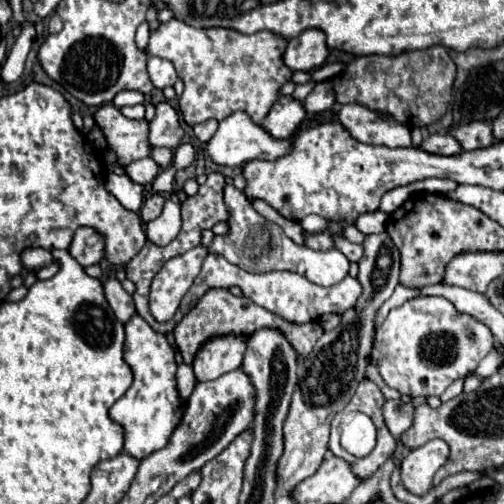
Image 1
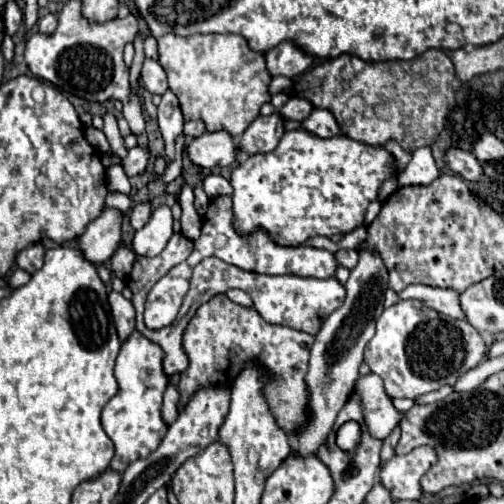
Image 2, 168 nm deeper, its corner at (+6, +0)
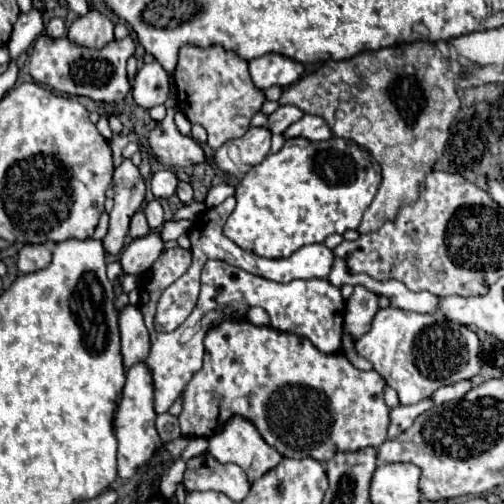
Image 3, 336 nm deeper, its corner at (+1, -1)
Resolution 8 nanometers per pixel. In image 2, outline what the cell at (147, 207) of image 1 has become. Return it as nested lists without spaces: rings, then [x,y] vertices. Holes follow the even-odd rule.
[[[142,202],[142,204],[136,204],[132,208],[132,214],[130,214],[130,224],[134,230],[140,230],[148,220],[150,220],[150,214],[152,214],[152,206],[150,202]]]

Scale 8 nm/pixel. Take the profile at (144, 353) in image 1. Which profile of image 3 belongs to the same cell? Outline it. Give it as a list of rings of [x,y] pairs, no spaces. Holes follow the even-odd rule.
[[[137,363],[127,371],[127,383],[123,387],[123,401],[115,415],[115,431],[119,441],[119,477],[133,477],[143,465],[149,463],[149,459],[155,453],[155,447],[159,445],[159,433],[155,429],[155,411],[153,411],[153,385],[151,385],[151,373],[145,367],[145,363]]]

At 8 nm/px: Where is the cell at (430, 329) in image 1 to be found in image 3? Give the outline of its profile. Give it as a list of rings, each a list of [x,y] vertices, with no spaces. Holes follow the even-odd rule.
[[[395,307],[379,309],[371,329],[355,339],[355,351],[393,387],[401,405],[413,405],[431,397],[439,387],[471,379],[479,373],[479,339],[465,325],[453,323],[437,313],[413,313]]]

